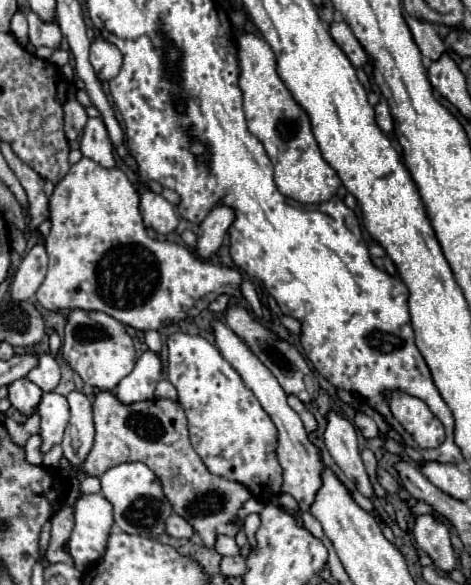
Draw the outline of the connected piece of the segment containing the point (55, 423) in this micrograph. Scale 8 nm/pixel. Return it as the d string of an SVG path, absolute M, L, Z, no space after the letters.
M50 391L44 393L42 403L38 405L38 415L40 415L40 437L42 445L40 451L48 453L54 445L62 441L64 429L68 425L68 401L66 397Z

